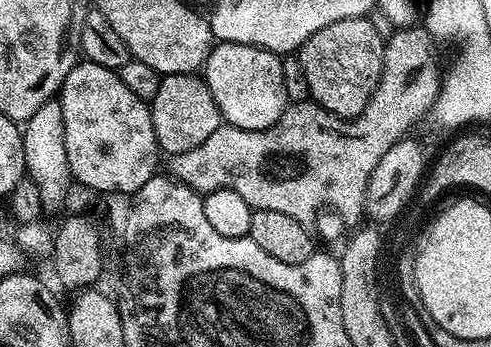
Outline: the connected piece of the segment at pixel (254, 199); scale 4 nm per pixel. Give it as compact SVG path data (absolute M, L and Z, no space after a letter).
M408 27L392 32L392 34L392 37L388 36L386 38L383 47L383 70L381 71L379 86L373 91L369 103L365 103L365 111L361 111L361 115L348 119L333 115L314 103L291 103L288 104L287 110L281 115L281 119L277 119L277 123L270 125L267 129L242 129L236 125L220 123L217 131L213 131L213 135L209 135L209 139L205 139L205 143L201 143L198 147L193 147L193 151L181 151L180 153L170 154L165 161L165 169L167 165L166 172L174 177L176 181L179 181L182 185L188 185L190 189L194 189L200 195L206 195L218 189L237 191L237 195L241 195L241 199L245 199L245 203L249 203L252 210L281 211L285 215L293 215L293 219L297 219L297 223L301 223L301 227L312 231L318 230L319 216L323 213L324 235L331 237L342 234L344 229L339 225L339 167L357 167L357 159L355 157L361 157L361 167L377 167L377 159L381 159L381 155L385 155L385 151L389 151L389 147L393 147L398 141L404 140L410 134L407 132L410 131L411 125L415 124L419 117L424 115L426 109L428 112L434 106L435 96L439 93L441 69L435 66L435 57L431 54L433 41L426 28Z

